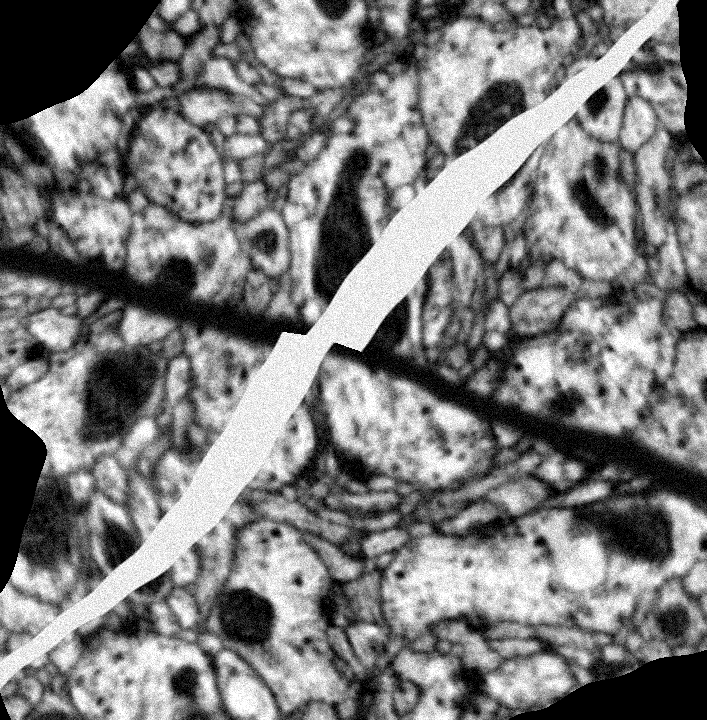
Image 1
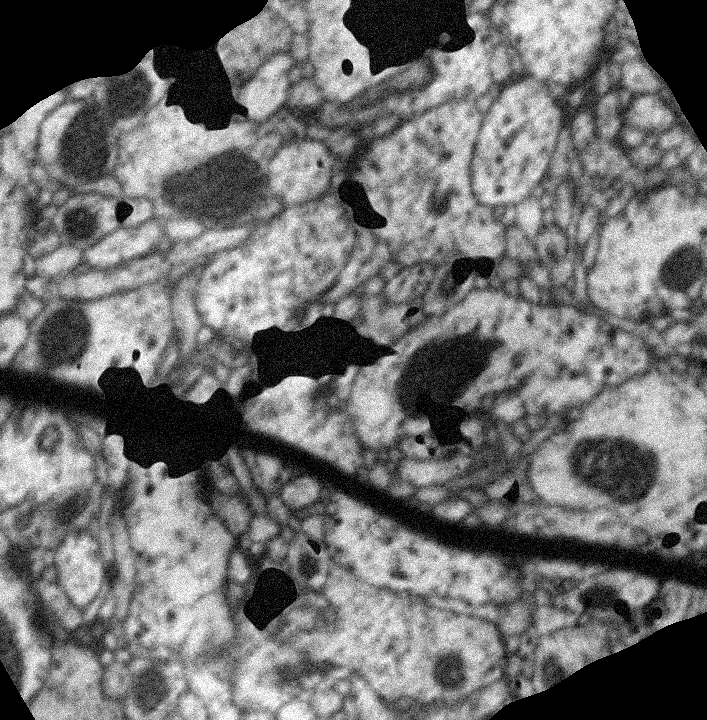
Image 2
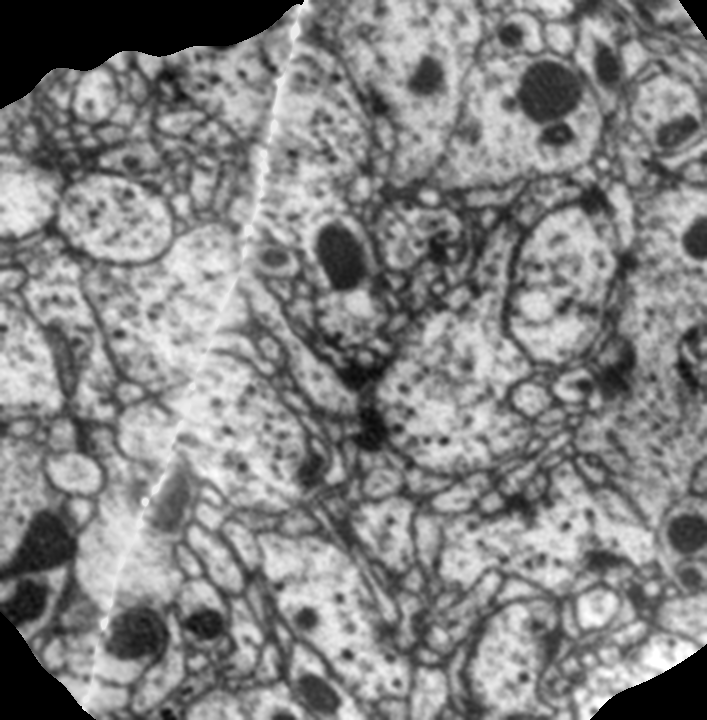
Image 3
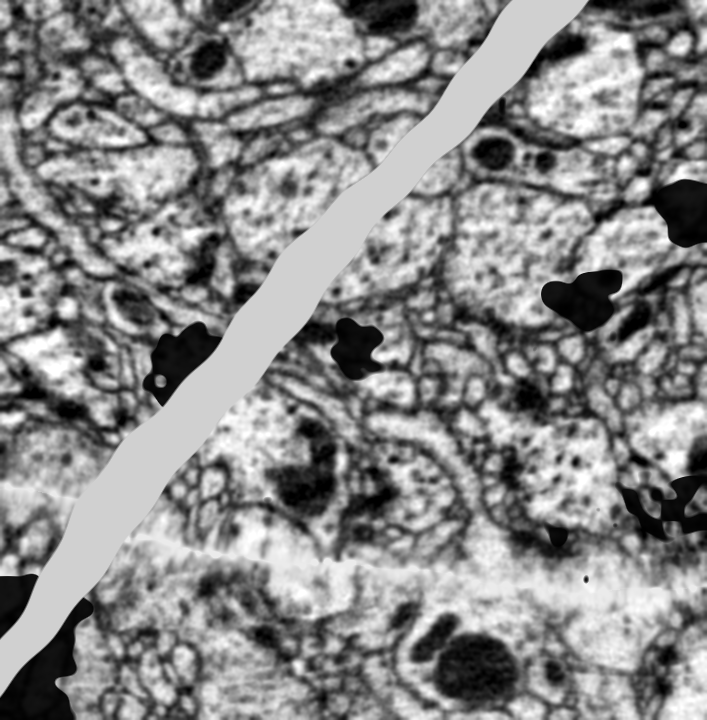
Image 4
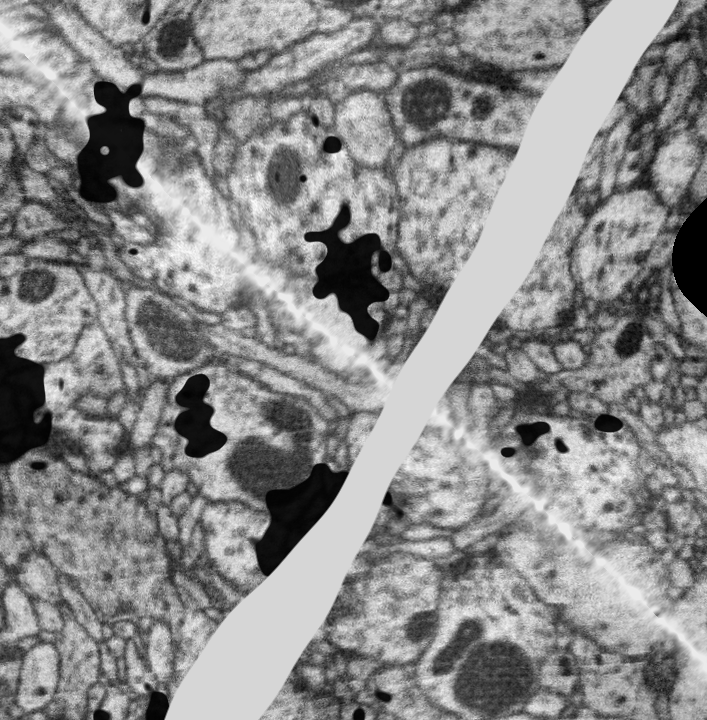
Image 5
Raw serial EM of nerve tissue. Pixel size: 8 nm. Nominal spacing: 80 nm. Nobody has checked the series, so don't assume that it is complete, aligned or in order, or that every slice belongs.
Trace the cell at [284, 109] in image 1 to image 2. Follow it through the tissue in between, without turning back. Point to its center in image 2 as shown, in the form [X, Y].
[551, 248]

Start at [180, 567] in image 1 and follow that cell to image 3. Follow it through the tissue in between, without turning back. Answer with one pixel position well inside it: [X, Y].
[222, 567]

